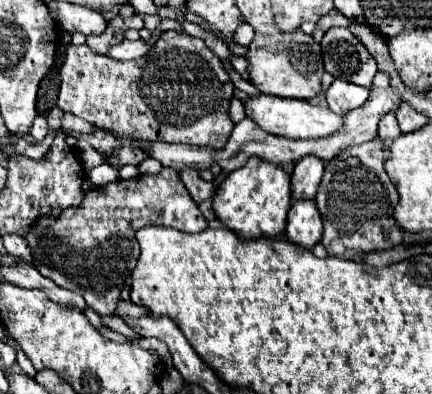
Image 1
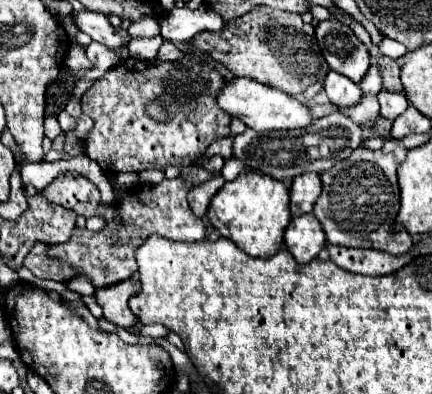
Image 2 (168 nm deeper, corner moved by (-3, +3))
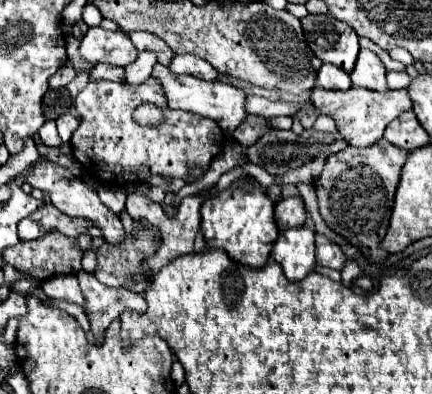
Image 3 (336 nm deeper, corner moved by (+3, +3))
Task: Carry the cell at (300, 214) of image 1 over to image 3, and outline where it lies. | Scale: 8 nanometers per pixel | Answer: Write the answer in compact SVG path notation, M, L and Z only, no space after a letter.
M306 226L282 230L274 244L272 258L282 266L288 280L302 280L316 266L314 232Z

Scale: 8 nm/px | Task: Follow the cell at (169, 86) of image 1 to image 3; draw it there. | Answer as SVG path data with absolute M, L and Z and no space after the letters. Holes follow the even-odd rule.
M152 76L138 86L108 80L88 82L88 86L76 96L74 106L80 118L80 126L70 140L76 160L90 176L116 186L144 182L152 174L188 178L190 168L196 164L210 166L210 162L222 152L226 140L218 122L194 112L170 110L162 84ZM140 102L154 102L166 110L166 118L158 128L140 126L132 120L132 110Z

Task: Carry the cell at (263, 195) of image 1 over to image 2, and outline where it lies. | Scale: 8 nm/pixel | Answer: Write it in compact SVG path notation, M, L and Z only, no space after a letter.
M244 170L236 180L226 182L208 206L210 224L240 250L254 258L270 258L282 248L282 236L290 222L290 194L288 188L268 174Z

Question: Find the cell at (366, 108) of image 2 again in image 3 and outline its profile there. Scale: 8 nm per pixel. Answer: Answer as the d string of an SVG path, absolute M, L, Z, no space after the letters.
M320 115L316 120L313 129L318 132L337 132L335 121L333 120L333 118L327 115Z

